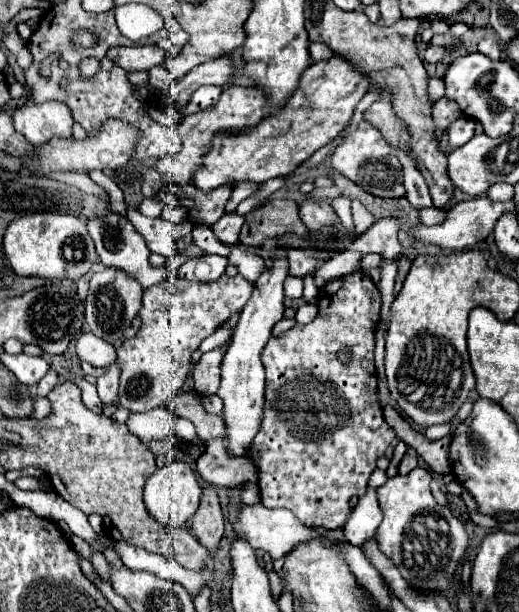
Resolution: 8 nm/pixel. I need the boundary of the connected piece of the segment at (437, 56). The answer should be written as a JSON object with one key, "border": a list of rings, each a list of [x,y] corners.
{"border":[[[428,45],[428,49],[424,51],[424,61],[426,61],[426,63],[440,63],[440,61],[448,55],[448,51],[450,51],[450,49],[444,47],[444,45],[442,45],[442,47],[438,47],[438,45],[436,45],[436,47],[434,47],[434,45]]]}

